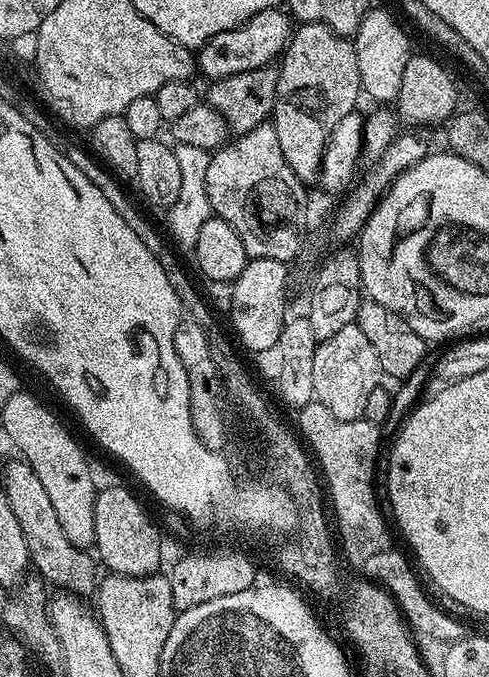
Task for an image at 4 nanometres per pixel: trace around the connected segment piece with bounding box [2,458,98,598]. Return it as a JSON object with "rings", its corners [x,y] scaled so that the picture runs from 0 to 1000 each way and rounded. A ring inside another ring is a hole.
{"rings":[[[31,678],[8,691],[4,718],[12,724],[20,753],[29,753],[29,765],[37,765],[37,778],[53,795],[63,838],[100,864],[117,863],[123,867],[117,870],[145,871],[166,883],[186,882],[194,876],[200,861],[198,829],[174,811],[153,809],[143,801],[143,795],[135,795],[135,787],[119,773],[119,759],[110,755],[110,746],[102,743],[102,734],[96,733],[94,724],[86,718],[86,706],[78,706],[78,700],[70,700],[70,694],[51,679]]]}

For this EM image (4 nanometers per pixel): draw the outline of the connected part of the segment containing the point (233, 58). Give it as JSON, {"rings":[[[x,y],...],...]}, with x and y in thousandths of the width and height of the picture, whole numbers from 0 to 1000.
{"rings":[[[573,12],[536,15],[479,44],[446,50],[419,62],[405,77],[407,111],[425,112],[423,117],[436,120],[470,115],[470,109],[495,109],[503,103],[550,99],[589,69],[599,46],[601,35],[587,16]]]}

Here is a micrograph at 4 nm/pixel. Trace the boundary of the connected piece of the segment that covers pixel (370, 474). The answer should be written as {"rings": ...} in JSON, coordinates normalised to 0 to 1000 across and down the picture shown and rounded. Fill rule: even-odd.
{"rings":[[[644,594],[611,604],[609,614],[611,643],[626,651],[667,710],[677,755],[687,755],[687,774],[695,778],[693,802],[703,802],[703,815],[712,820],[716,832],[742,836],[753,824],[798,809],[796,770],[789,762],[785,770],[785,762],[777,758],[777,744],[769,740],[769,721],[761,716],[769,709],[769,678],[777,674],[779,634],[742,617],[683,617],[683,612],[667,606],[667,600]]]}

